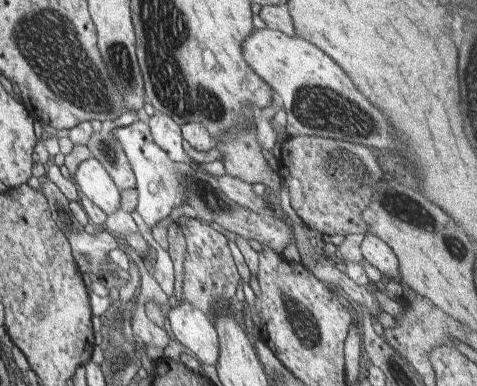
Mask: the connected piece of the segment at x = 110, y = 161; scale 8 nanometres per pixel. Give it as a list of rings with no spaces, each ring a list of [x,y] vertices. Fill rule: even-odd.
[[[95,133],[87,143],[92,157],[97,158],[120,190],[136,187],[136,177],[123,148],[112,133]]]

